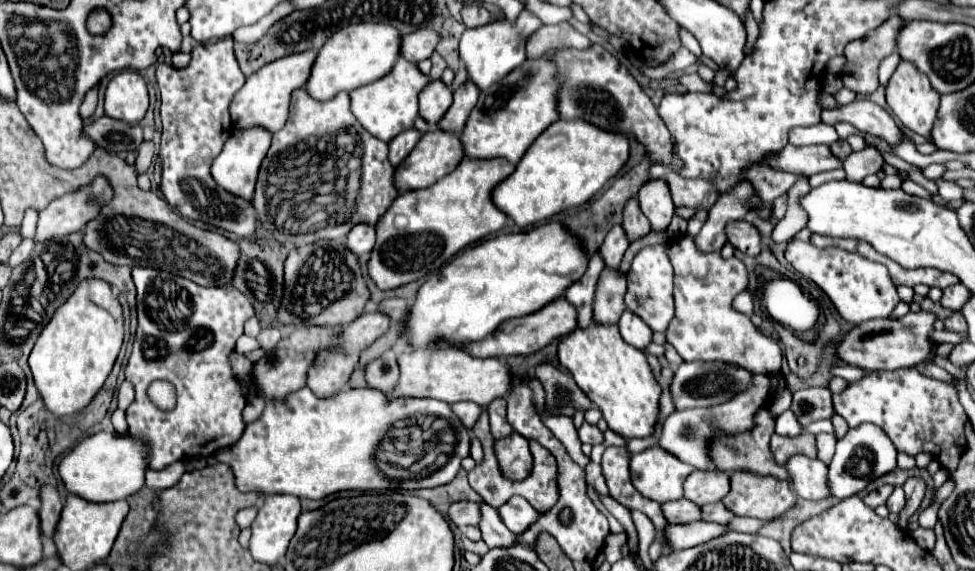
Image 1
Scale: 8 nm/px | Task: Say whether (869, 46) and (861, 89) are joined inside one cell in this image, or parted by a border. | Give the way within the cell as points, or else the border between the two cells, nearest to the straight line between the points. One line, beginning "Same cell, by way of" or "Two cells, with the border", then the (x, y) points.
Same cell, by way of (866, 68)

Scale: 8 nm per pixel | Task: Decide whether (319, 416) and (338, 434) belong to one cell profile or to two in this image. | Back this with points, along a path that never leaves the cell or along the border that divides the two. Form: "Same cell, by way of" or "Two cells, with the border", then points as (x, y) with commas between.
Same cell, by way of (331, 423)

